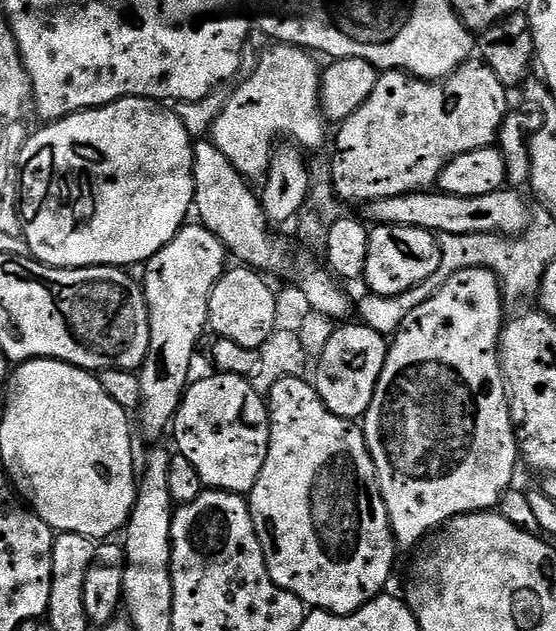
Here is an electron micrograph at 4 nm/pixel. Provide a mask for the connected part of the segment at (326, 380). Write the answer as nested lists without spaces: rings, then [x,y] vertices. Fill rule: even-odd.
[[[362,322],[341,324],[336,327],[325,350],[317,358],[317,376],[313,378],[316,392],[323,404],[339,417],[350,420],[360,419],[372,404],[376,383],[379,381],[381,370],[384,369],[387,349],[386,337],[376,332]]]

